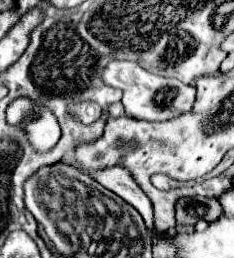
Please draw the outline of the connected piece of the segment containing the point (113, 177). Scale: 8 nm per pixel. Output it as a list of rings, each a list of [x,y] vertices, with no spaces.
[[[110,167],[102,171],[90,171],[90,175],[100,181],[106,189],[114,191],[120,195],[126,203],[130,203],[146,221],[148,231],[154,231],[154,221],[152,221],[152,203],[150,199],[138,189],[138,185],[132,181],[130,173],[126,173],[124,167]]]

